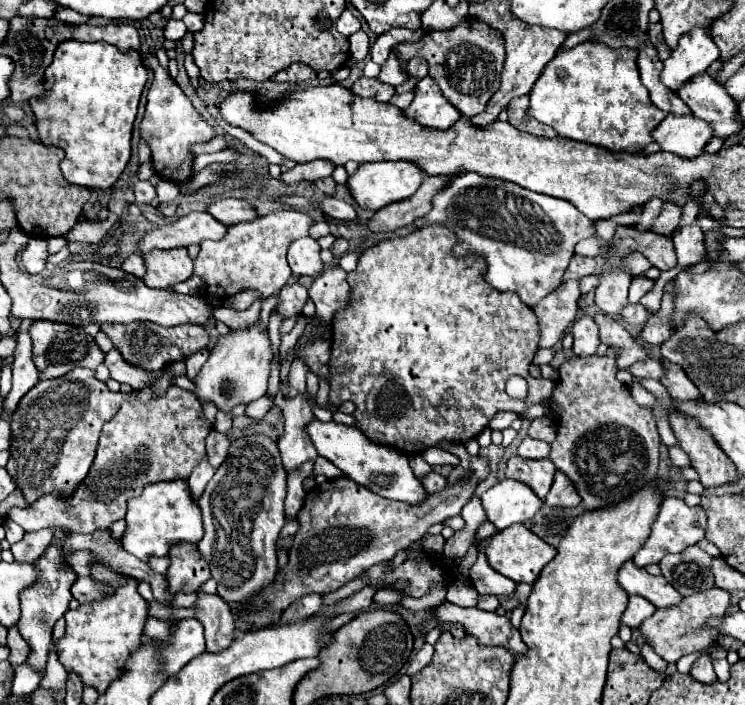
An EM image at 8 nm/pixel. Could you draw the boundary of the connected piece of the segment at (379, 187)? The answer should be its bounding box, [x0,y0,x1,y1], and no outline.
[346,161,424,211]

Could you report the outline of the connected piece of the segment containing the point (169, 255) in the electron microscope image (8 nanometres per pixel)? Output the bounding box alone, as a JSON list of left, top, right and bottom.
[144,247,194,289]

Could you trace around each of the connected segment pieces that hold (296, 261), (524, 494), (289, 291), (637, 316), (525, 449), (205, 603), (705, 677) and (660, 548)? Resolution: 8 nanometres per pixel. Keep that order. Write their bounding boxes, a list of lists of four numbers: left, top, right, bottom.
[[288,237,324,275],[482,479,542,531],[278,283,308,319],[622,303,650,329],[518,437,550,459],[196,593,236,653],[690,655,716,683],[632,497,706,567]]

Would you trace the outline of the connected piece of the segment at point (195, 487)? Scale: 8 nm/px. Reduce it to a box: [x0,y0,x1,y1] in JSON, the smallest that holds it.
[188,457,214,499]

